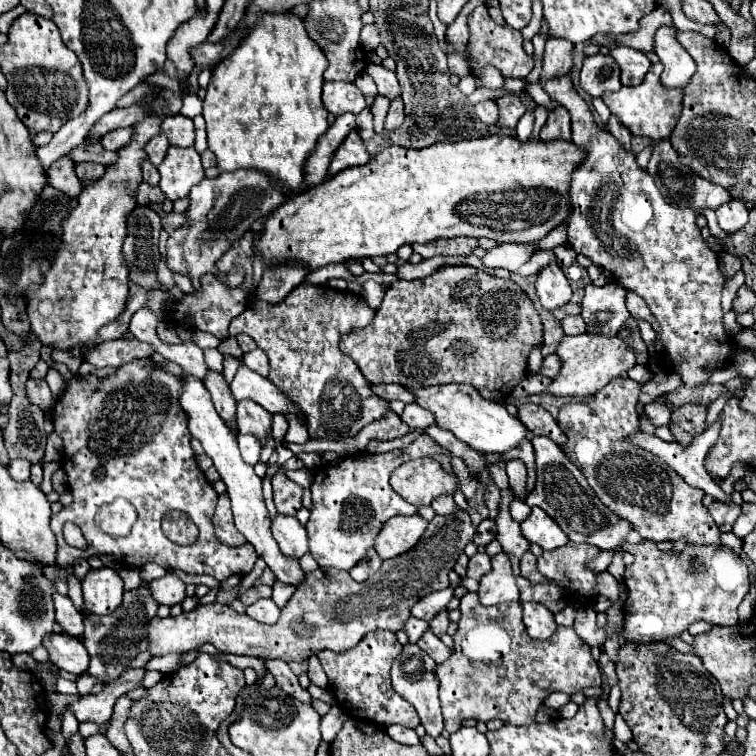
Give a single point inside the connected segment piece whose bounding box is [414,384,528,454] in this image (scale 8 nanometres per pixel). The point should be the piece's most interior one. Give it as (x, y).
(486, 426)

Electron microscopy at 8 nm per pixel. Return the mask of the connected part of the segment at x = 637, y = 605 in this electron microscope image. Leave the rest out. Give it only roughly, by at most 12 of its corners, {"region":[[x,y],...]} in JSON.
{"region":[[728,548],[660,552],[624,582],[624,642],[736,626],[748,566]]}

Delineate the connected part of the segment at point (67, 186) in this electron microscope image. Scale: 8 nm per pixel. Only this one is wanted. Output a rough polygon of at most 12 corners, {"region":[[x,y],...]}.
{"region":[[62,156],[46,172],[56,190],[76,198],[82,192],[74,162]]}

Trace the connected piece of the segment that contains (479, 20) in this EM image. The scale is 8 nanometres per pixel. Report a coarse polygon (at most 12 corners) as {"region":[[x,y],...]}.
{"region":[[486,6],[468,18],[470,44],[480,64],[506,78],[524,78],[534,58],[522,34],[498,26]]}

